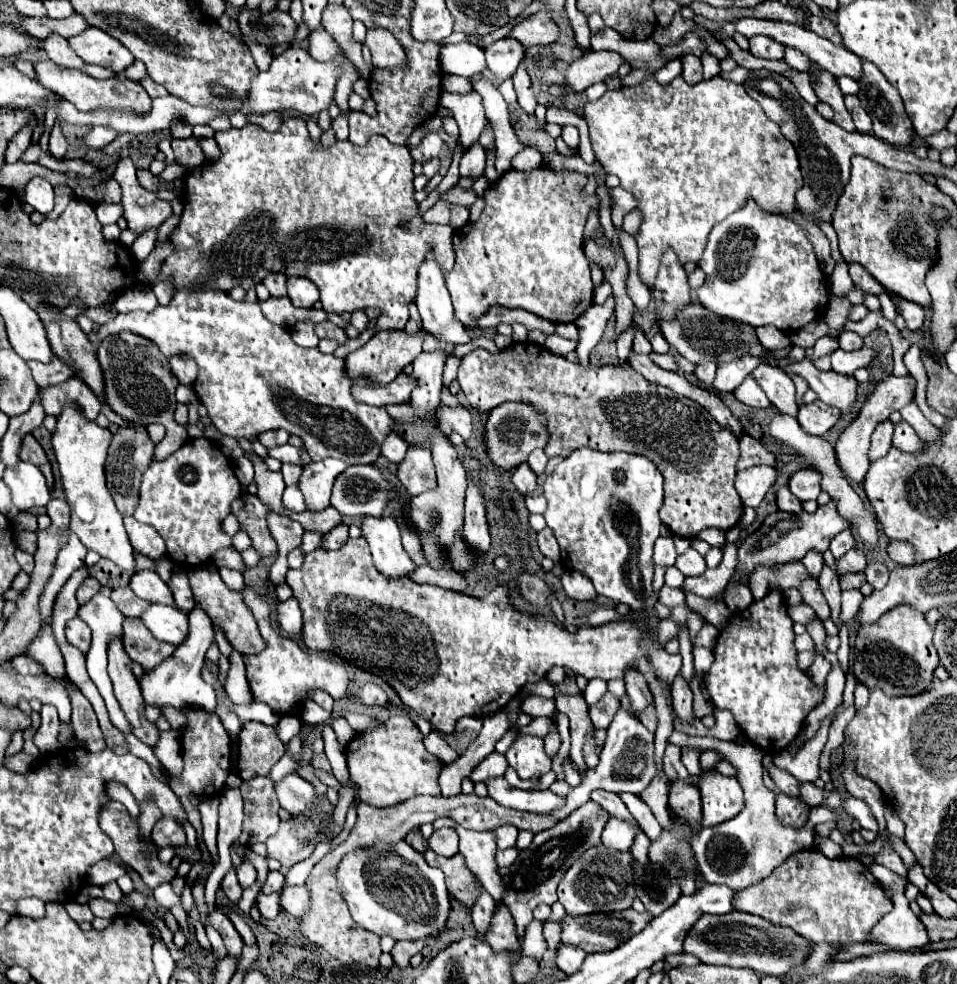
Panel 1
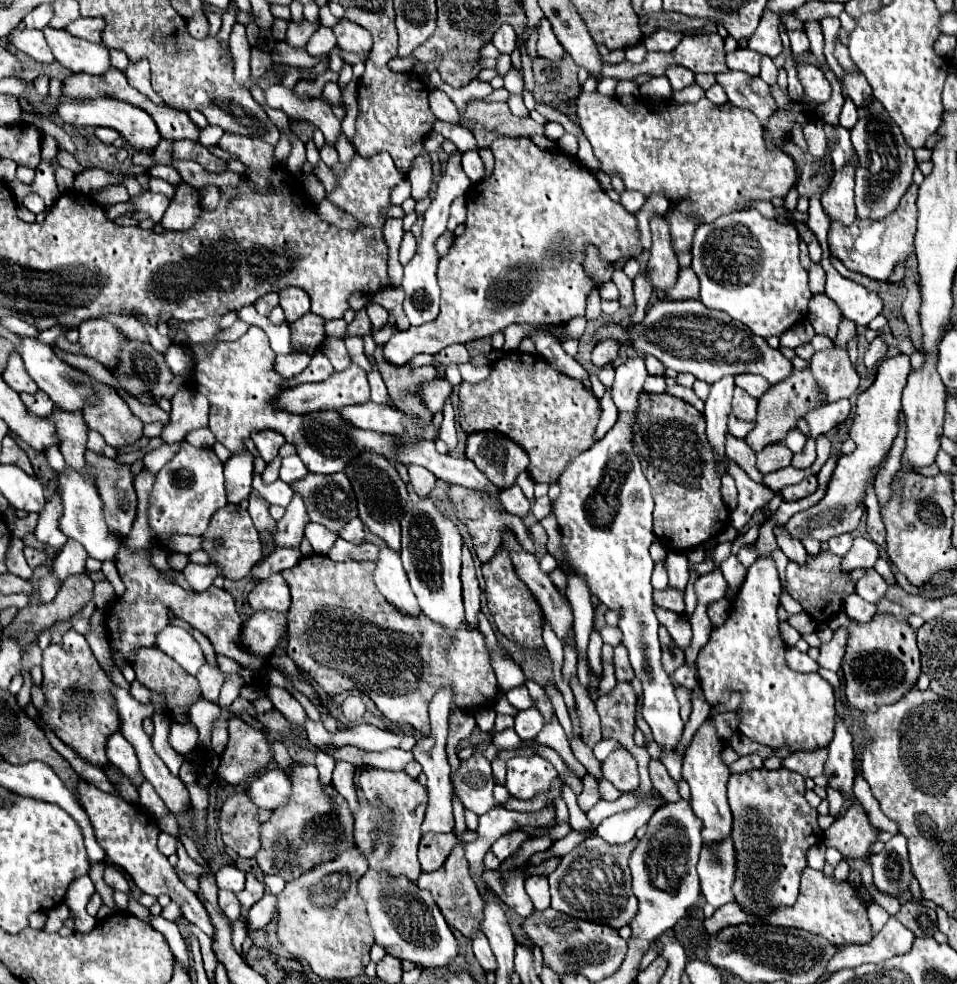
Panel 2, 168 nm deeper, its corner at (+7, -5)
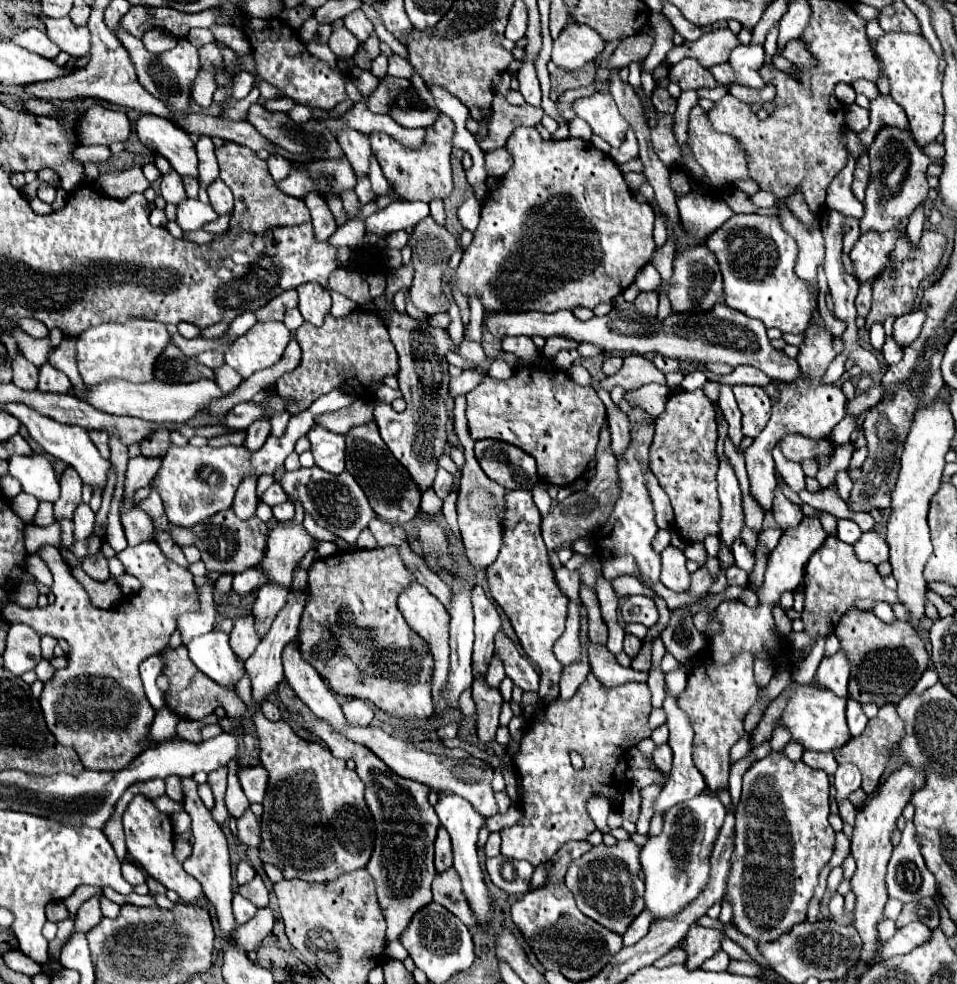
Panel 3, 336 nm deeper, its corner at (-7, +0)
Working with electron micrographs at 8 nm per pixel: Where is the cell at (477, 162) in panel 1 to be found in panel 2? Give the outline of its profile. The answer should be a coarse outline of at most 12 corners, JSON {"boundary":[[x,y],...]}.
{"boundary":[[477,150],[463,152],[463,170],[471,182],[483,178]]}

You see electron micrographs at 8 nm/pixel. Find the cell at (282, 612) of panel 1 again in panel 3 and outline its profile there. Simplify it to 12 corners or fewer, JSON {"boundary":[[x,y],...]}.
{"boundary":[[239,617],[231,631],[231,649],[247,659],[259,645],[253,617]]}

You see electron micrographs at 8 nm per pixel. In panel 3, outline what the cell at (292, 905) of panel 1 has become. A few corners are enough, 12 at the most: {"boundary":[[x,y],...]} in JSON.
{"boundary":[[269,907],[235,929],[233,941],[245,953],[271,933],[275,917]]}

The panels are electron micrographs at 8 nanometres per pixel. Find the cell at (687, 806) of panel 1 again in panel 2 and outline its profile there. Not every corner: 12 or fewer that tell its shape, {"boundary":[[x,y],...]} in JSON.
{"boundary":[[651,760],[653,788],[665,802],[681,800],[677,782],[661,762]]}

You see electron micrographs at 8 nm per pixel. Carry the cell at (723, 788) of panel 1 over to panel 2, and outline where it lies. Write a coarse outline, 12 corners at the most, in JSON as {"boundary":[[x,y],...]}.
{"boundary":[[701,724],[683,758],[705,842],[731,832],[723,740]]}

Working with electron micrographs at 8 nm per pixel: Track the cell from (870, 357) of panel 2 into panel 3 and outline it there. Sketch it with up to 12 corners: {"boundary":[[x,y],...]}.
{"boundary":[[925,311],[895,319],[895,341],[909,345],[921,331]]}

